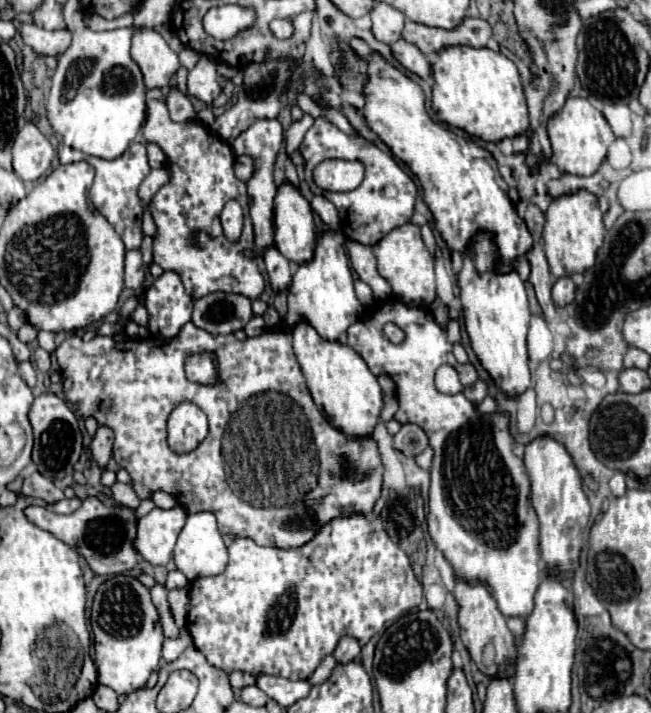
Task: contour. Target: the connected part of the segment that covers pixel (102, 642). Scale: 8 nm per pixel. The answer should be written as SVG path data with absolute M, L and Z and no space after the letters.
M128 574L108 578L94 596L90 622L94 632L98 682L110 686L116 694L130 694L144 688L150 674L160 664L160 648L164 642L162 630L158 628L158 610L150 600L150 590Z

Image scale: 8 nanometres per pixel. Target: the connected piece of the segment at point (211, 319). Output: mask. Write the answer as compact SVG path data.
M214 292L194 302L192 322L210 334L232 334L242 330L252 316L246 296Z

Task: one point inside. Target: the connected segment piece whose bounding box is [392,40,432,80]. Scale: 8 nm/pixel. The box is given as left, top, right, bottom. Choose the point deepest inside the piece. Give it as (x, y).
(411, 58)

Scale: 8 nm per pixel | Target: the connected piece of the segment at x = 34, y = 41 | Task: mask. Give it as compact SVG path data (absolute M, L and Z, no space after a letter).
M22 24L20 32L24 42L42 56L60 56L72 40L68 30L44 30L34 24Z

